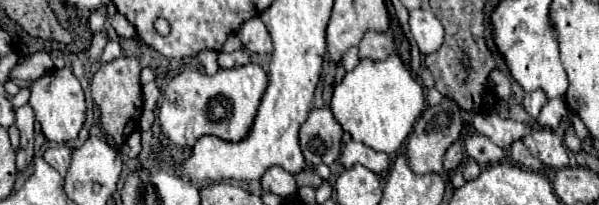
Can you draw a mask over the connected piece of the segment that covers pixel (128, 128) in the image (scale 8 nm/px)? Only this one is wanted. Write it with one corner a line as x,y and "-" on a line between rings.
118,57
106,65
102,65
92,77
92,99
100,109
102,127
118,145
122,145
130,133
138,127
138,119
142,113
142,87
140,87
140,63
136,57

